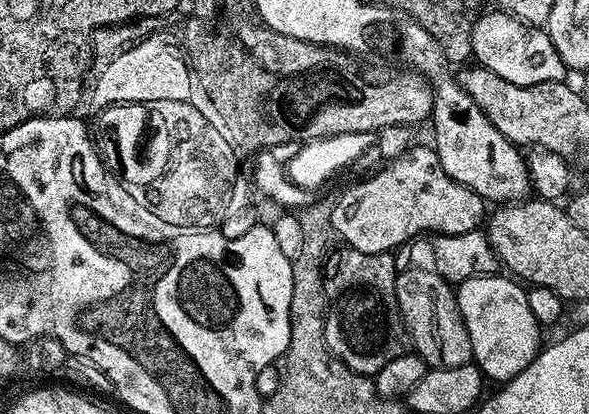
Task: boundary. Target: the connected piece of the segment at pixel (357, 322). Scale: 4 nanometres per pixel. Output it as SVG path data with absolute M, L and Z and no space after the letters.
M345 245L339 248L339 251L331 250L324 263L326 350L356 373L373 377L388 361L401 360L406 347L408 351L406 322L402 320L394 288L395 256L390 253L369 255Z

